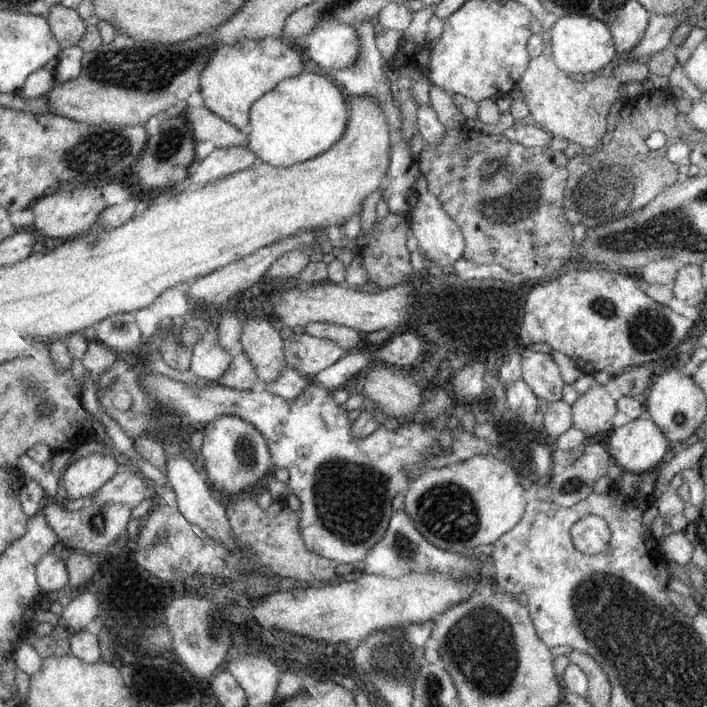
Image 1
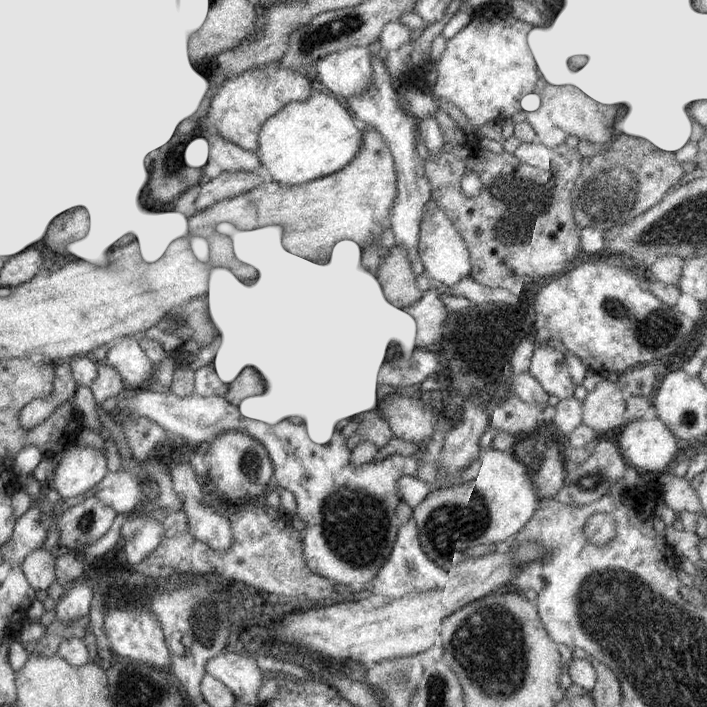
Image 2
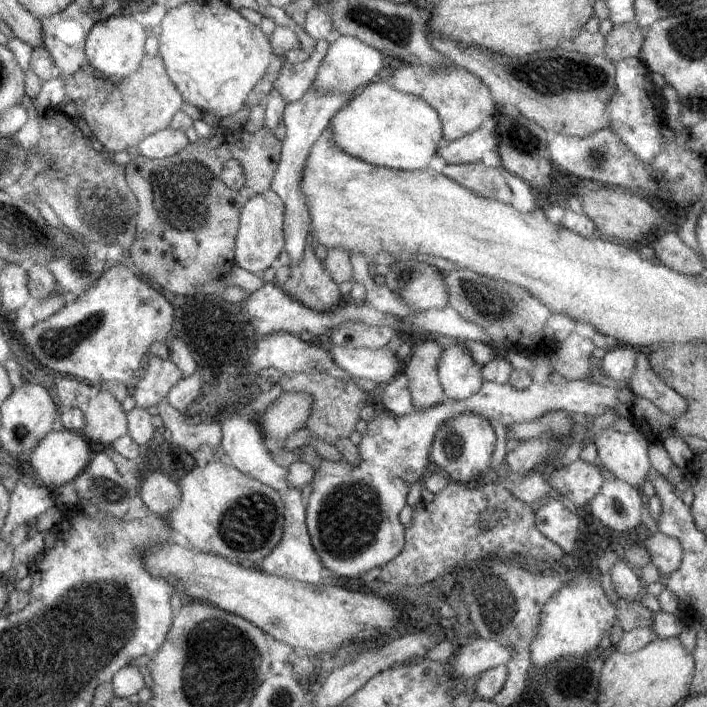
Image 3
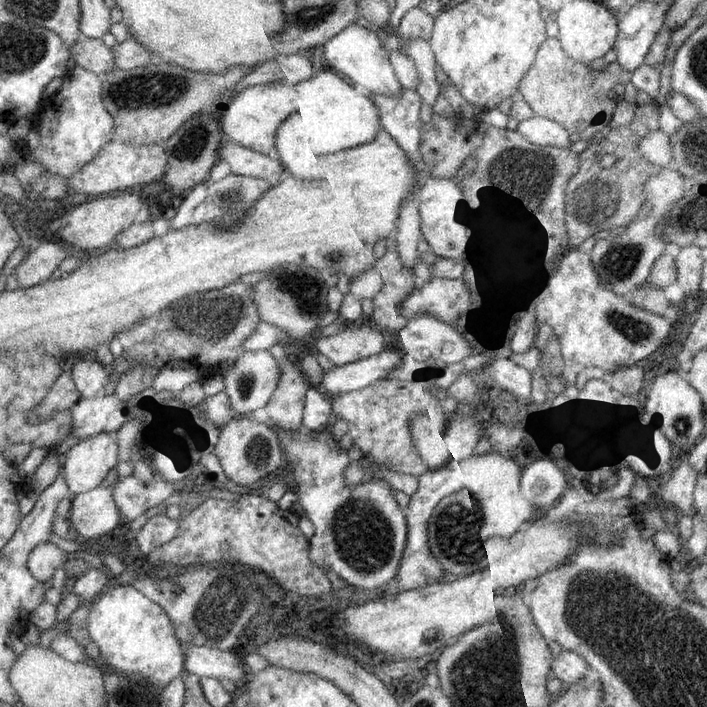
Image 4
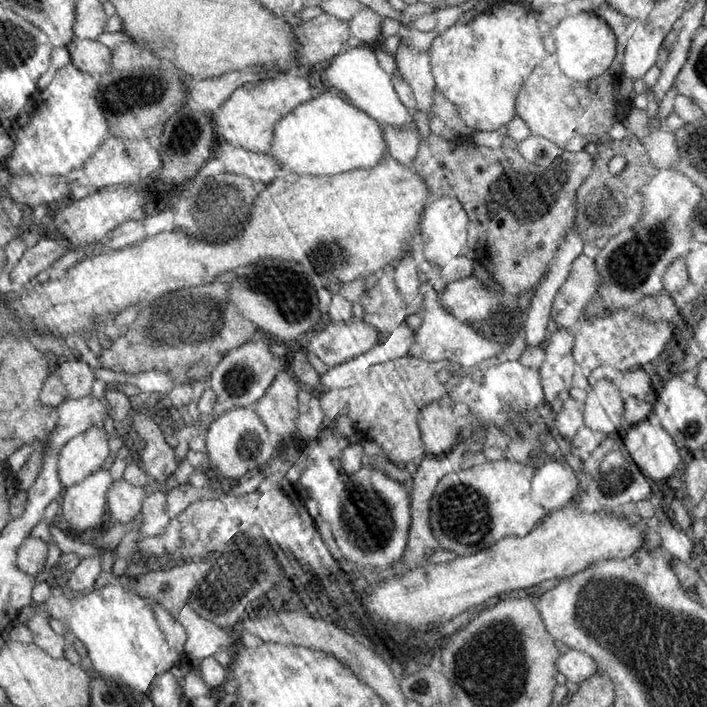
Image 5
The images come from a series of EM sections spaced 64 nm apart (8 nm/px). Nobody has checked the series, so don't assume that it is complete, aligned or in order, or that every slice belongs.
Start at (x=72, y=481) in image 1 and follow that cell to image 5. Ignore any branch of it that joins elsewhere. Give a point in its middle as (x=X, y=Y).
(x=81, y=457)

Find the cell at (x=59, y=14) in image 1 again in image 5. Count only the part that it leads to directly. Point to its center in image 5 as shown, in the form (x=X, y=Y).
(x=92, y=56)

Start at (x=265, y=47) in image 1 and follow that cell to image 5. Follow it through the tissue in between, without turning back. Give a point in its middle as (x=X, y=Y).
(x=249, y=116)

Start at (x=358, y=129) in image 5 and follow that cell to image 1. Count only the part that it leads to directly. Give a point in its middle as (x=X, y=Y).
(x=303, y=117)

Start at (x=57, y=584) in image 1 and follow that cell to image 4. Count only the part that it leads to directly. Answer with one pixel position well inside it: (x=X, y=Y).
(x=46, y=559)

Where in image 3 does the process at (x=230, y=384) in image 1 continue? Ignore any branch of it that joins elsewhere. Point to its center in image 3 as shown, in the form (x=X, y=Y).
(x=458, y=377)

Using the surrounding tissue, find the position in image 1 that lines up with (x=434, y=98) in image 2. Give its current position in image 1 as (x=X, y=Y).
(x=428, y=78)

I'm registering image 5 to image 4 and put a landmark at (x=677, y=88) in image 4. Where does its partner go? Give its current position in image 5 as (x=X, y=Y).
(x=687, y=91)

